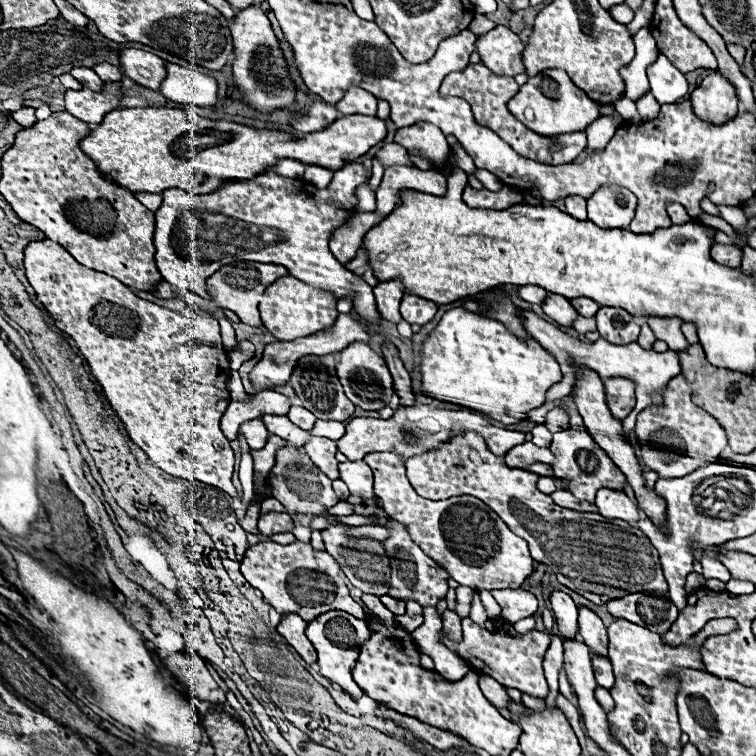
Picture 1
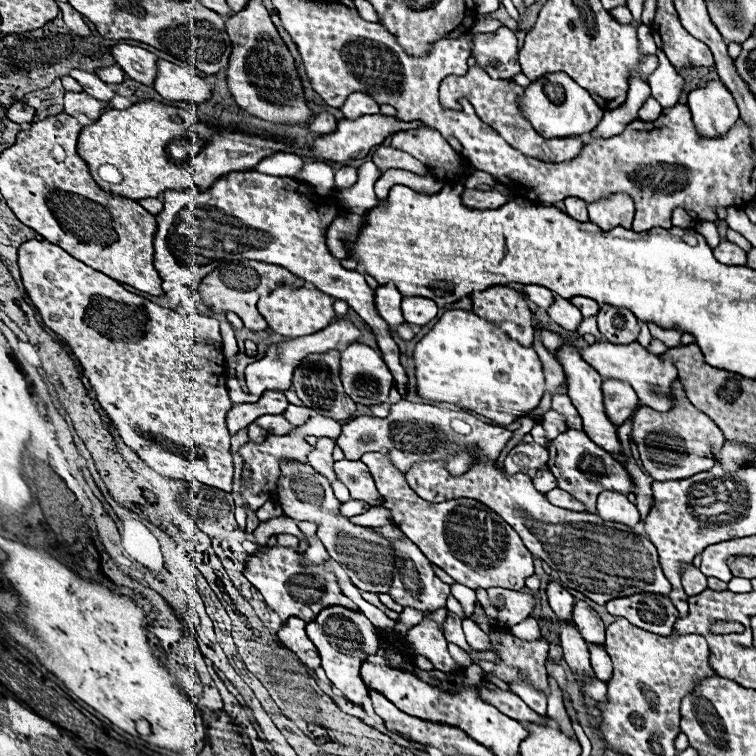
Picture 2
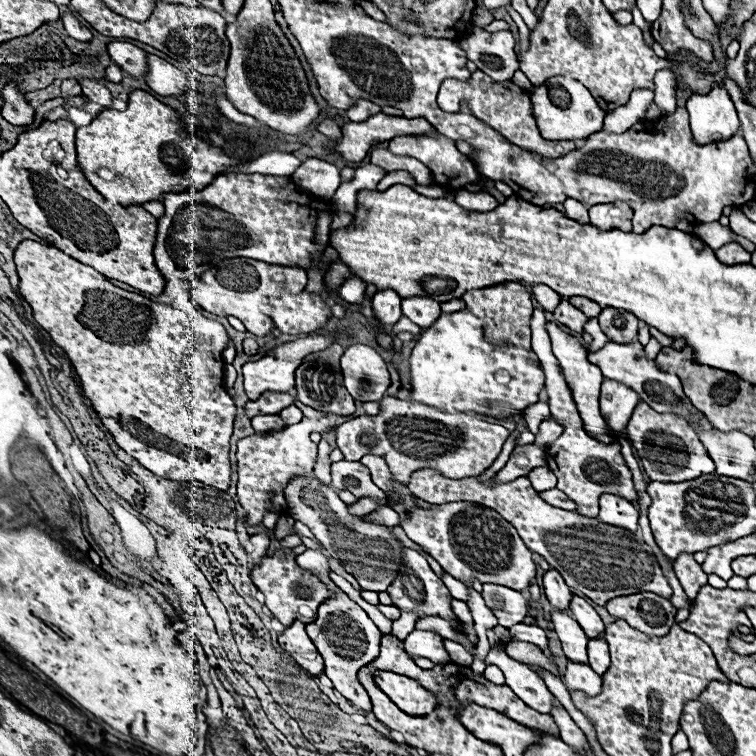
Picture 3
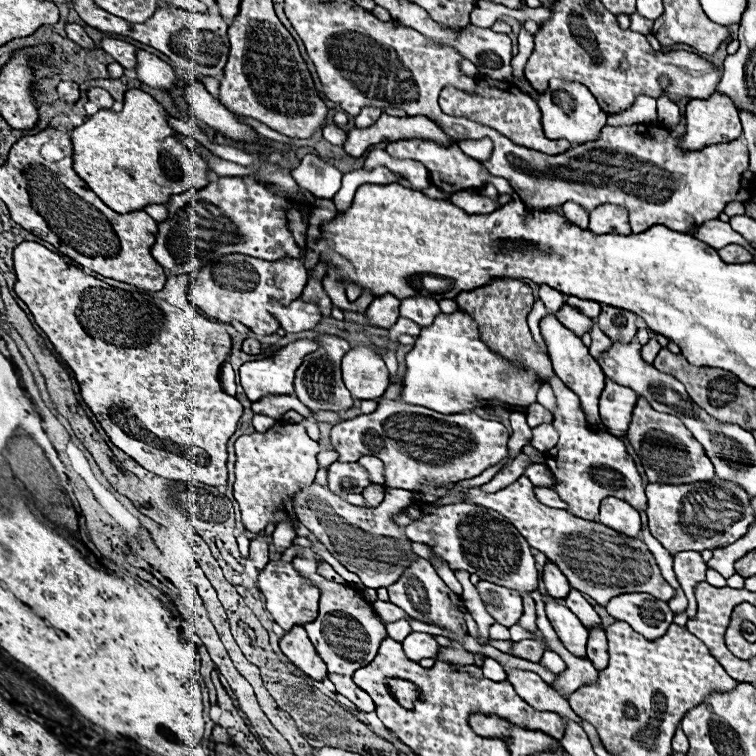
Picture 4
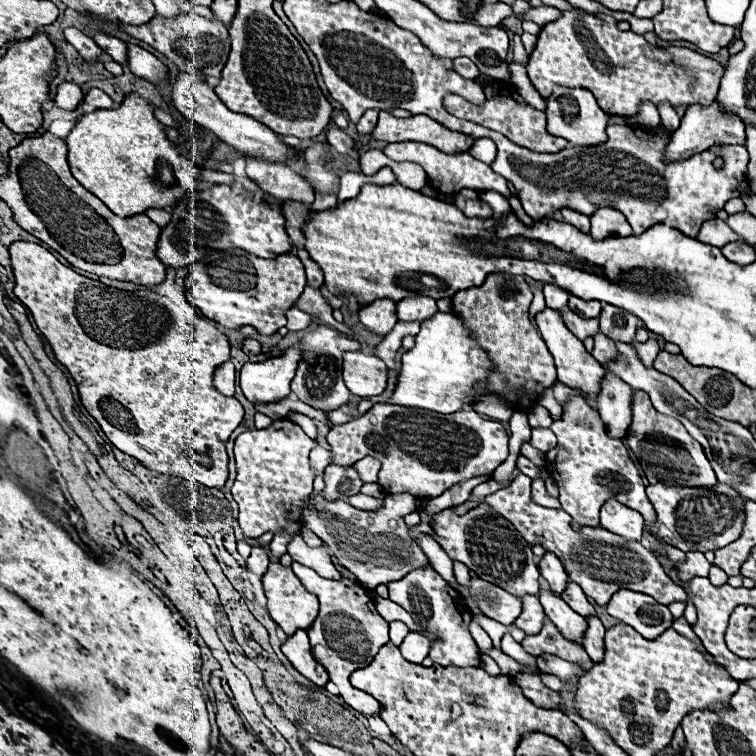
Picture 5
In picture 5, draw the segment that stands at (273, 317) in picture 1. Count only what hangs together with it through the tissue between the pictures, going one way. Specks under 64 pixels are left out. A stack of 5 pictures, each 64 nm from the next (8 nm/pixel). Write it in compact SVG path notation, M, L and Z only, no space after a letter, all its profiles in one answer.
M292 306L284 316L286 316L286 328L288 330L304 330L306 326L312 324L312 316L298 310L296 306Z

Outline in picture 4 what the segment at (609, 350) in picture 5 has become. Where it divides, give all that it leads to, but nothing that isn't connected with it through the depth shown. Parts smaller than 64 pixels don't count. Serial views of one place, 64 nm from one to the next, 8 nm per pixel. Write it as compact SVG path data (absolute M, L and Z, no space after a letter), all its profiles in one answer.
M594 324L594 326L592 326L590 336L592 336L590 354L592 354L594 358L598 358L598 356L600 356L600 354L602 354L602 352L608 348L608 344L612 344L612 340L608 340L608 336L604 336L604 332L600 332L598 324Z

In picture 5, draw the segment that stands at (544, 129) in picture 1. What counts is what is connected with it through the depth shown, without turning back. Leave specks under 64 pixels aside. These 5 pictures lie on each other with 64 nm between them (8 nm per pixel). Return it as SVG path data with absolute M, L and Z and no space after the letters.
M558 88L548 100L546 100L546 118L548 118L548 132L554 136L566 138L574 146L594 146L604 144L608 140L606 126L610 116L598 106L592 92L584 88Z

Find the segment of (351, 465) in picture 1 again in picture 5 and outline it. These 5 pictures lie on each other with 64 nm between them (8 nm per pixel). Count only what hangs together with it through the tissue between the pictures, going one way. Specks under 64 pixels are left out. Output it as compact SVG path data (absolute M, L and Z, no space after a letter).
M330 464L324 470L324 498L326 500L346 500L348 496L360 492L364 484L352 466Z

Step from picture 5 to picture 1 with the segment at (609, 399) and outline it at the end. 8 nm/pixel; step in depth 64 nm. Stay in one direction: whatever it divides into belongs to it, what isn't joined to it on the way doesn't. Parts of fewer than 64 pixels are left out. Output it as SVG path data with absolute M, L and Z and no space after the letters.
M606 380L604 388L606 388L606 404L612 416L616 420L624 420L636 404L632 380Z

